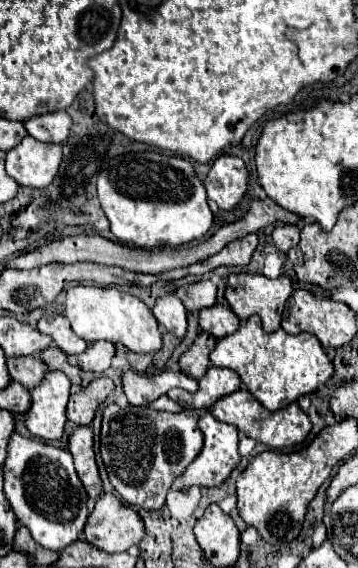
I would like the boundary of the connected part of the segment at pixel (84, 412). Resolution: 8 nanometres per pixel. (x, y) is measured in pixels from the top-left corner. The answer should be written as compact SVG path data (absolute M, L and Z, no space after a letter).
M96 377L80 393L70 395L66 415L76 425L90 425L98 405L114 391L114 381L108 377Z

